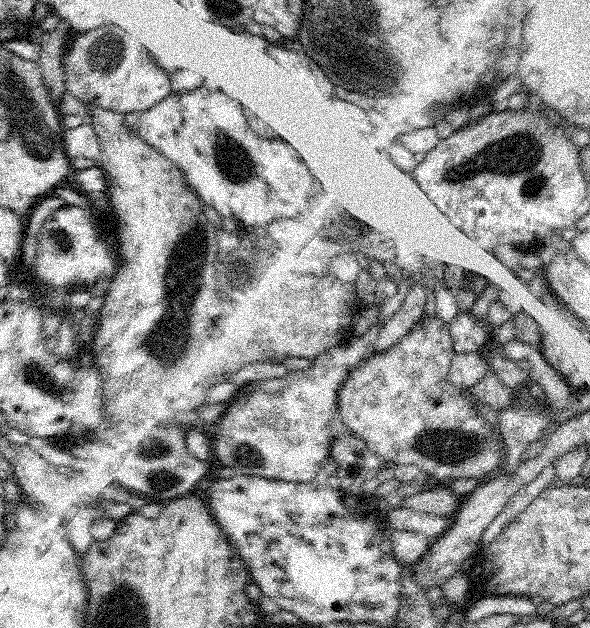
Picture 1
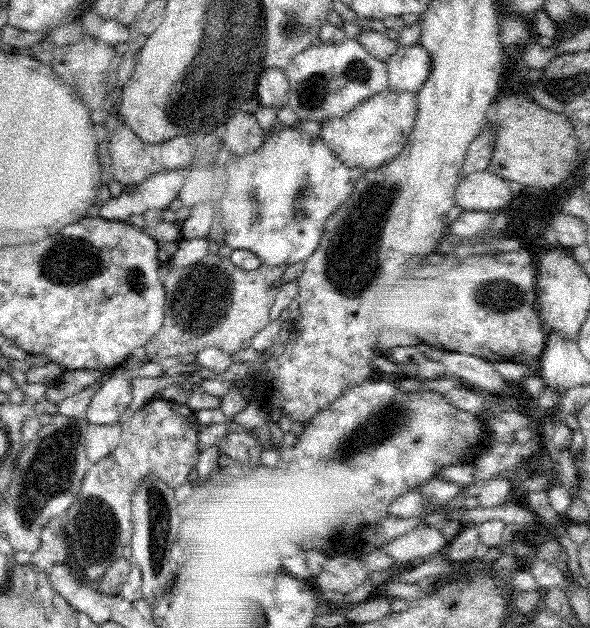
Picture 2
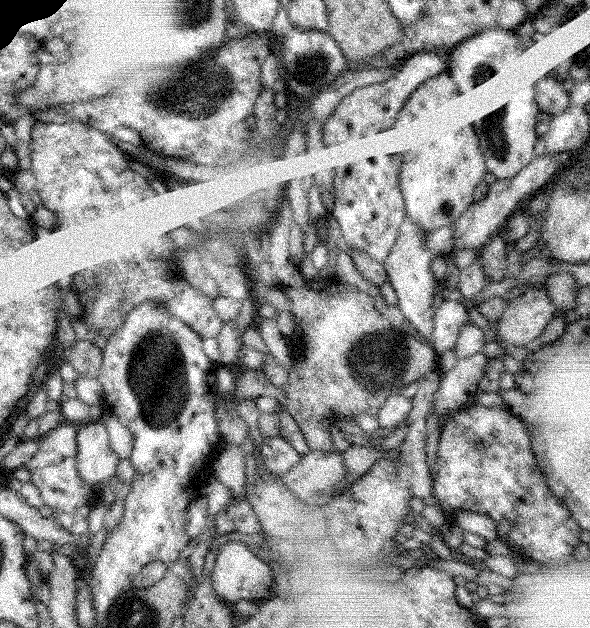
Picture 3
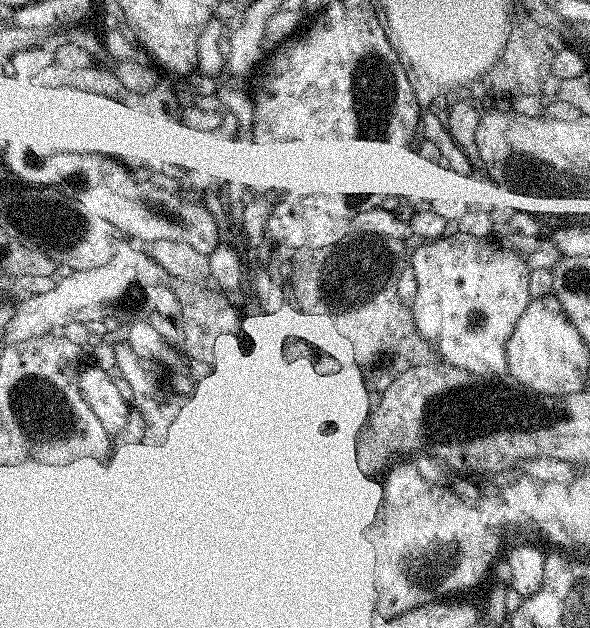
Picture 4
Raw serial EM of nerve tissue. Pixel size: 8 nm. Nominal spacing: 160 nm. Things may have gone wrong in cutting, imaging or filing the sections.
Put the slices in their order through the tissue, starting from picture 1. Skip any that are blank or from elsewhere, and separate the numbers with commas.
1, 2, 4, 3

